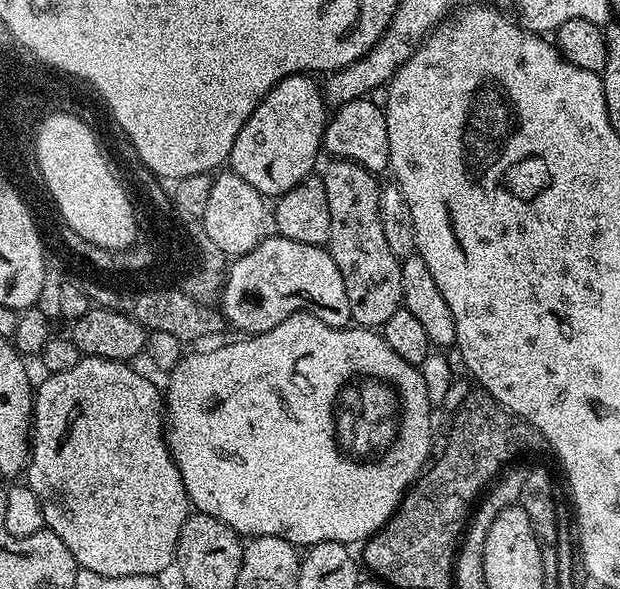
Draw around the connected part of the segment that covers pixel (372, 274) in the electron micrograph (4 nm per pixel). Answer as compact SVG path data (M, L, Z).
M333 159L330 162L325 173L320 174L323 187L327 191L327 211L331 211L327 248L331 259L335 259L335 267L339 267L339 275L343 275L343 287L347 287L347 303L351 303L352 324L357 327L384 327L387 319L391 319L395 311L403 308L403 279L401 261L391 255L391 247L387 247L383 239L383 227L379 219L381 189L379 184L377 185L378 178L353 161Z

